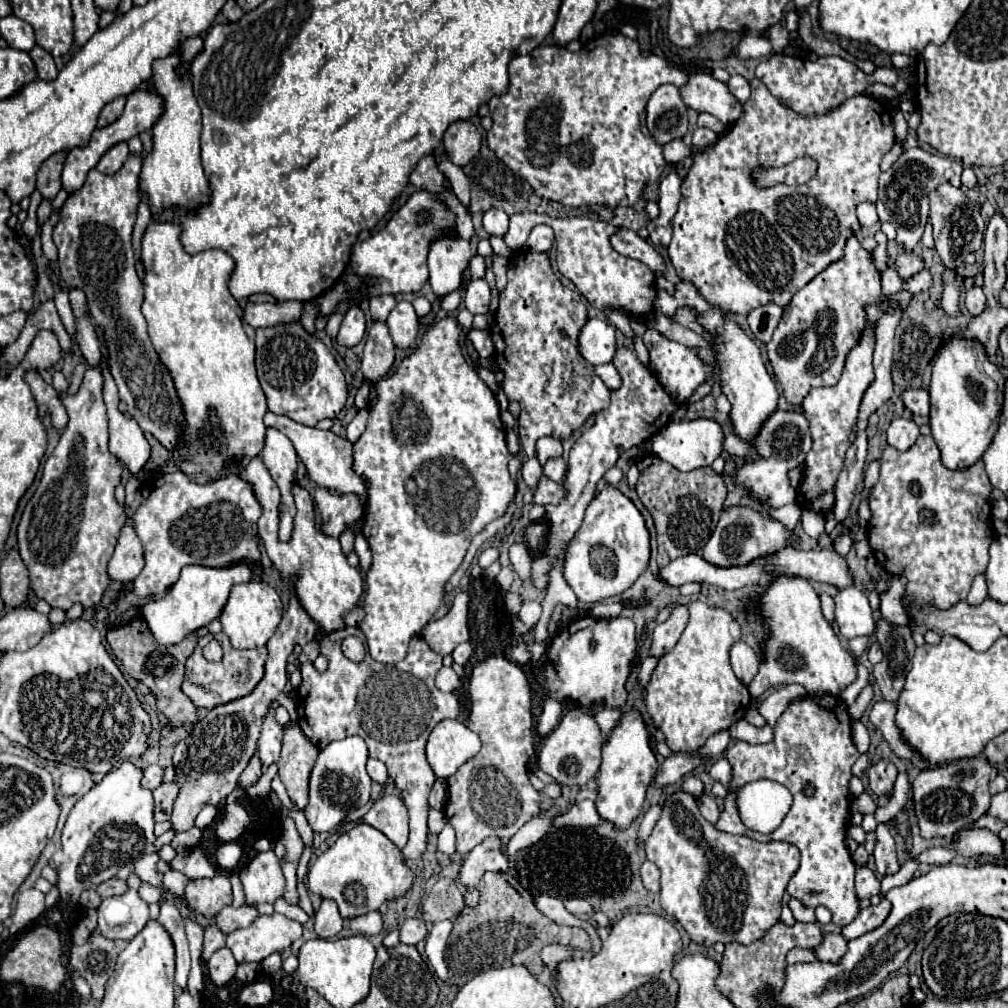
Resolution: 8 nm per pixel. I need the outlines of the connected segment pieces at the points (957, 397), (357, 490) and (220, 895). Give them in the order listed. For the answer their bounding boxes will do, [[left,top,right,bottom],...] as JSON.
[[929,337,1005,469],[265,413,367,505],[185,873,231,917]]

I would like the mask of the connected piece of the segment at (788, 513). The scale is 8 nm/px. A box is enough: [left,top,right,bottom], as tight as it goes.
[759,503,801,531]

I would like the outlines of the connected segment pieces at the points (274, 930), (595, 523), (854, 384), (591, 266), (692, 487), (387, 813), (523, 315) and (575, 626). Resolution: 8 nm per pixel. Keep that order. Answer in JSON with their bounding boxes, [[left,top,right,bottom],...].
[[227,915,301,963],[565,487,649,603],[797,291,913,517],[503,211,657,319],[637,455,727,567],[359,793,409,849],[491,251,609,457],[545,617,637,709]]

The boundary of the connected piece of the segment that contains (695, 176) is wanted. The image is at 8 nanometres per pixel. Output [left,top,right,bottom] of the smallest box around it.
[667,79,895,313]

